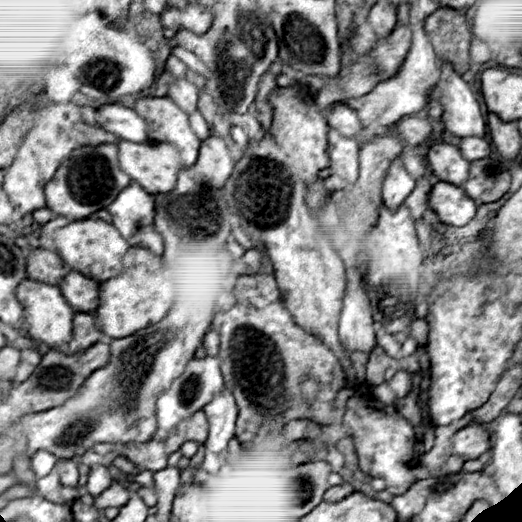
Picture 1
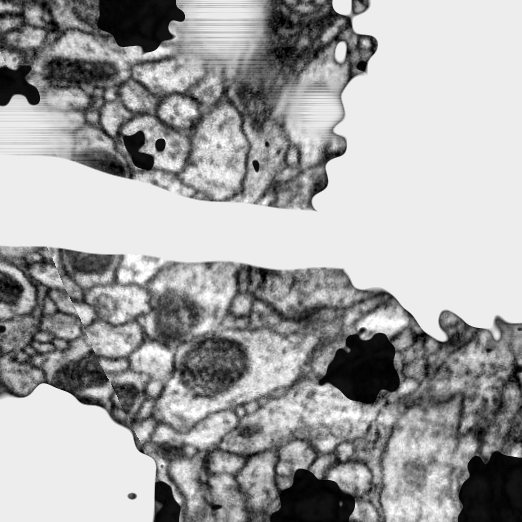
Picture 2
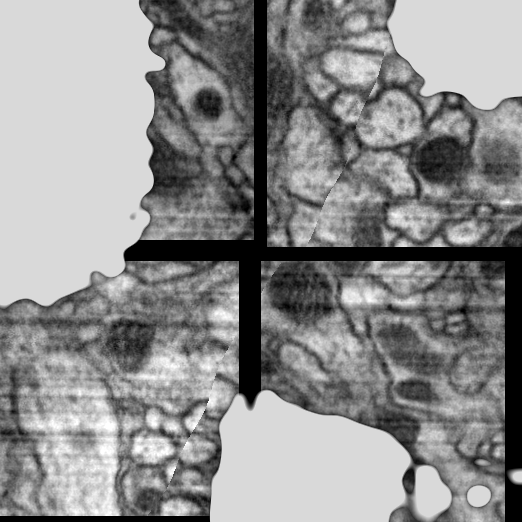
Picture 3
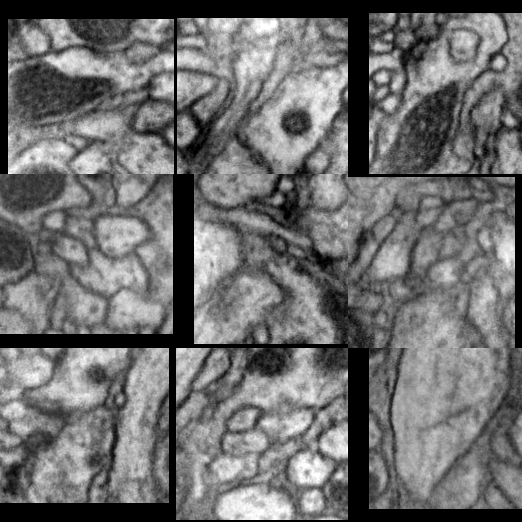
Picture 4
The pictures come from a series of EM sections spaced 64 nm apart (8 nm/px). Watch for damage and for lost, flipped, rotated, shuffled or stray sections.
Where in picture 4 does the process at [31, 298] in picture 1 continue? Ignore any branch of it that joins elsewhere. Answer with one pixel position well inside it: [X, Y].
[182, 89]

